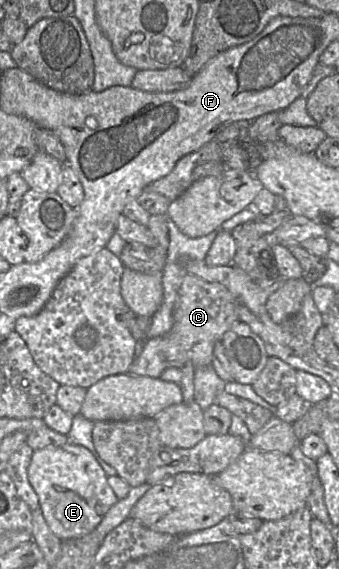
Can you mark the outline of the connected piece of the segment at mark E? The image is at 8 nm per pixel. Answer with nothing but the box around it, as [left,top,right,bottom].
[27,441,118,541]

